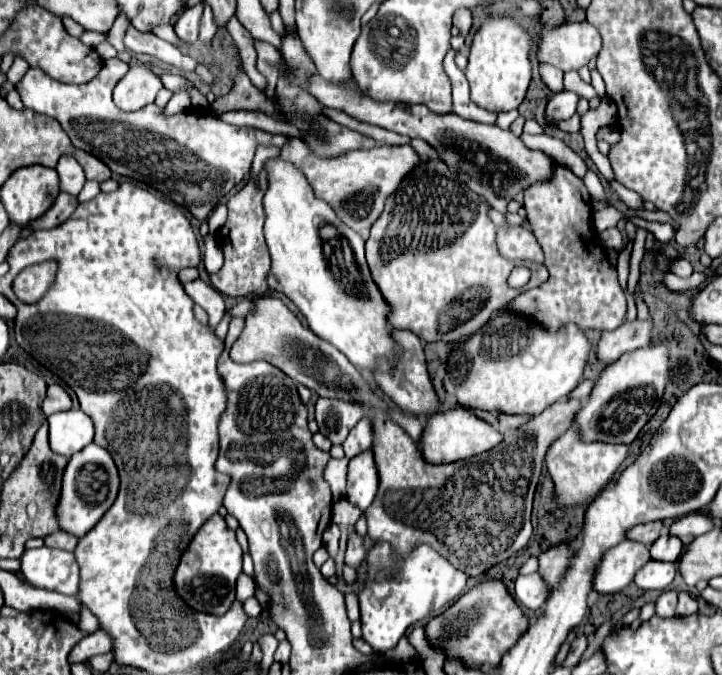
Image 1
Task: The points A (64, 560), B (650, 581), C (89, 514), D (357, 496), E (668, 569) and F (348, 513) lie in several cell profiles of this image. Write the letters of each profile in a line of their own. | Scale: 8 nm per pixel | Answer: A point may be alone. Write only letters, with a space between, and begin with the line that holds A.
A
B E
C
D
F

